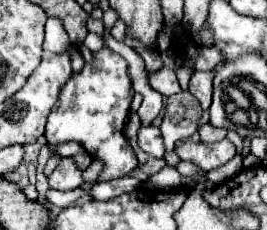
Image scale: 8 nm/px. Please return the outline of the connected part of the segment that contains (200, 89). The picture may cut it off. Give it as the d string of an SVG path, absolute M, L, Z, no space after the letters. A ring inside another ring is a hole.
M196 70L194 76L190 78L188 90L200 100L204 110L208 110L212 102L212 78L214 78L214 72L200 72L200 70Z

